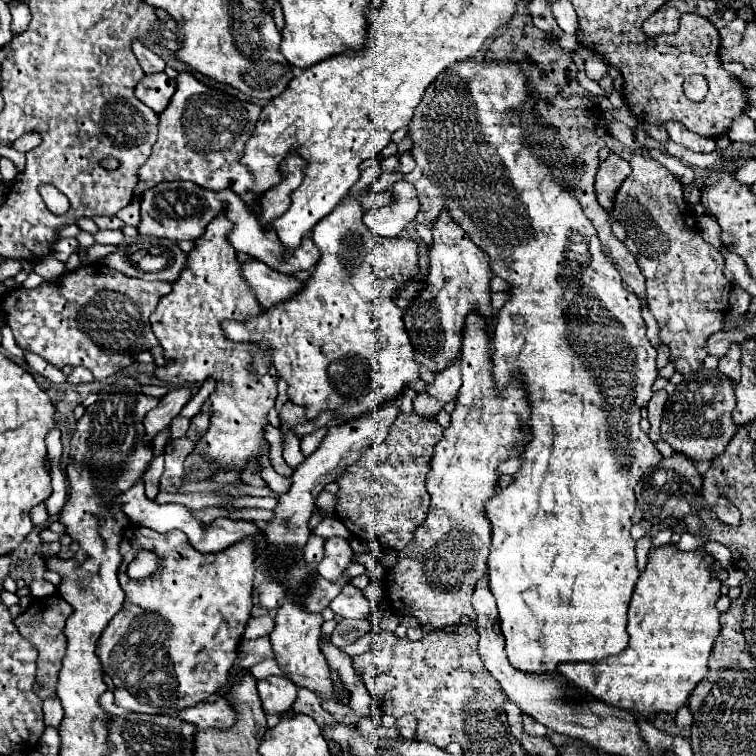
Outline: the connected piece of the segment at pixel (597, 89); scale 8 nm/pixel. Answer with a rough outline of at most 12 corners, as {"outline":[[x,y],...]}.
{"outline":[[578,71],[578,82],[587,92],[605,96],[599,83]]}

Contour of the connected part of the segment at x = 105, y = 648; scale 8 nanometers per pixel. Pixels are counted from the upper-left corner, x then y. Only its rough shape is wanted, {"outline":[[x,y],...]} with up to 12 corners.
{"outline":[[252,538],[162,556],[98,642],[116,706],[174,714],[212,698],[254,606]]}

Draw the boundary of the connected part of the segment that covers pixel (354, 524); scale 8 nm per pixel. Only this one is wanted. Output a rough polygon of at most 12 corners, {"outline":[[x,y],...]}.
{"outline":[[400,414],[338,478],[336,516],[402,550],[444,428]]}

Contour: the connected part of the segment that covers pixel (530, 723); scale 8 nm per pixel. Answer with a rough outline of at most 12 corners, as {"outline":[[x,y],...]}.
{"outline":[[522,712],[524,730],[534,736],[544,736],[546,726],[536,722],[530,714]]}

